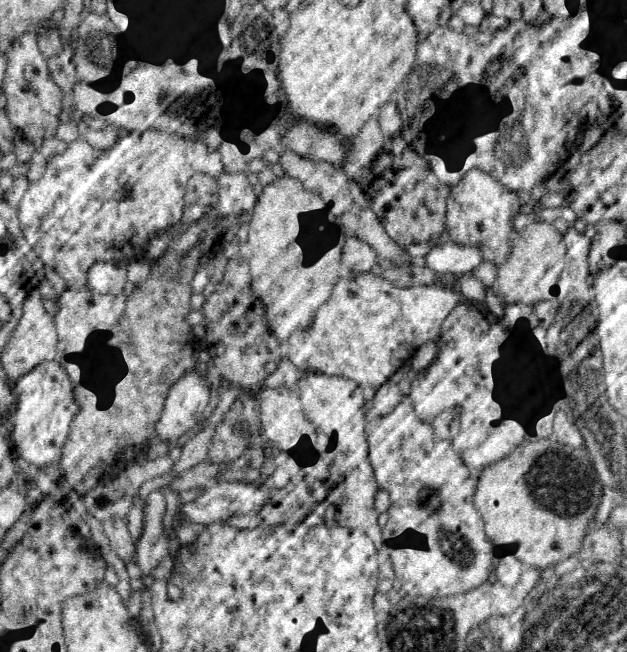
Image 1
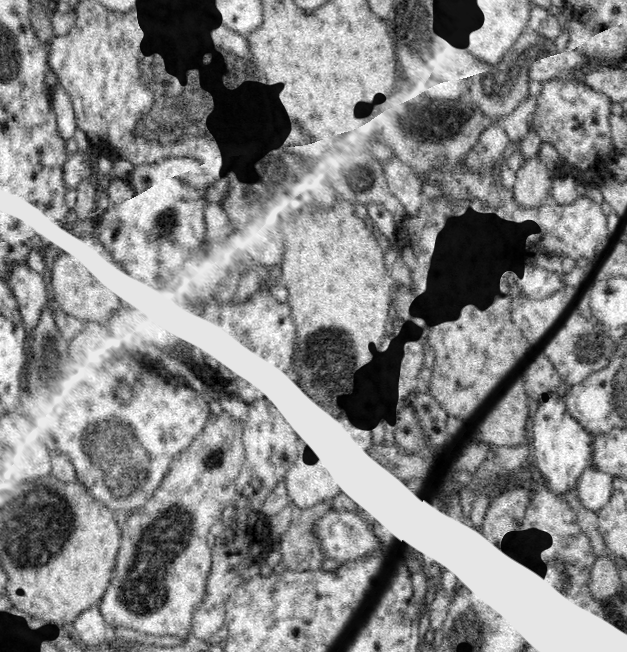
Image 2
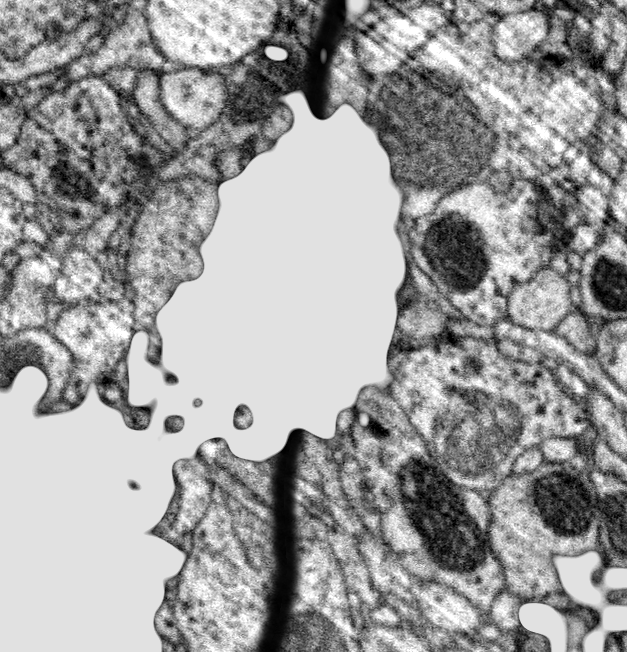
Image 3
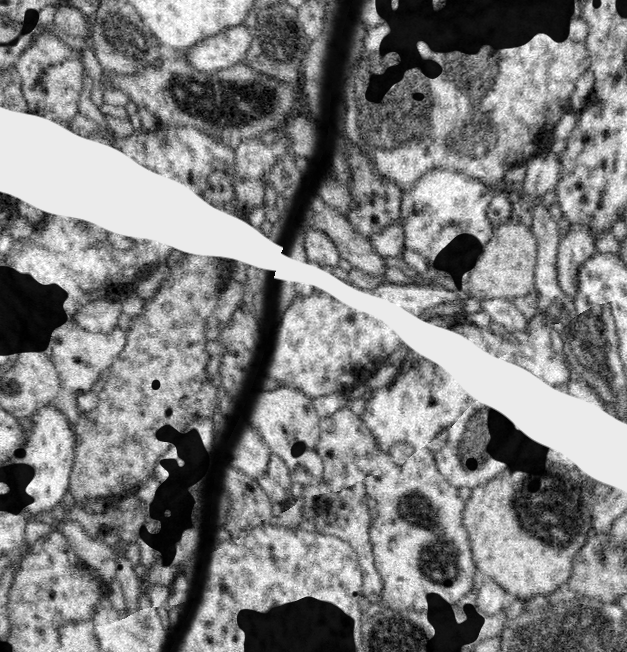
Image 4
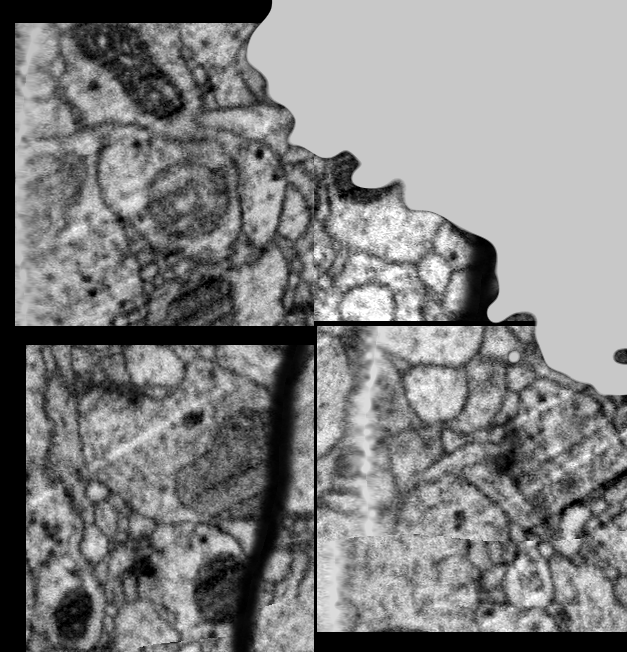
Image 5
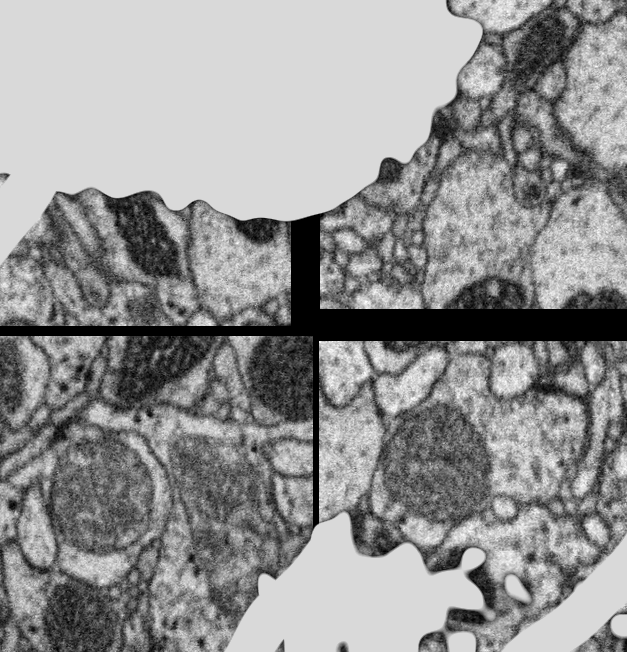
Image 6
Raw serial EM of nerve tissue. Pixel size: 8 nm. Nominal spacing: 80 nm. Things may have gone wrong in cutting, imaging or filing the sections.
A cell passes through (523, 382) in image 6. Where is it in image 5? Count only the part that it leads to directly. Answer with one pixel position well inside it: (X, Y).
(149, 363)

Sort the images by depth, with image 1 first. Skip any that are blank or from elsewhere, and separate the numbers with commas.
1, 4, 2, 5, 3, 6

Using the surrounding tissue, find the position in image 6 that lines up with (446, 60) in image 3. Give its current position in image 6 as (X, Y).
(454, 389)

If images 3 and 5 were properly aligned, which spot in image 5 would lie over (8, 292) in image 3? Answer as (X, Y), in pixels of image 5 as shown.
(603, 605)

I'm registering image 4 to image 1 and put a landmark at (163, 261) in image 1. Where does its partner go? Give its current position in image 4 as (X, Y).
(163, 298)

